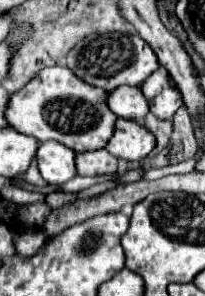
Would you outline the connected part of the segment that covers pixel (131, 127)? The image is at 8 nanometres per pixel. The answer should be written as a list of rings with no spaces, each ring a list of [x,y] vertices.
[[[118,118],[114,134],[106,144],[106,150],[116,158],[144,160],[152,152],[154,144],[156,144],[154,136],[144,126],[132,120]]]

